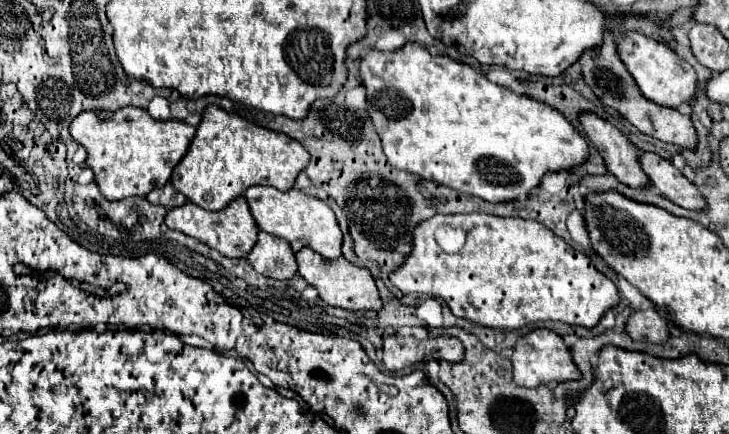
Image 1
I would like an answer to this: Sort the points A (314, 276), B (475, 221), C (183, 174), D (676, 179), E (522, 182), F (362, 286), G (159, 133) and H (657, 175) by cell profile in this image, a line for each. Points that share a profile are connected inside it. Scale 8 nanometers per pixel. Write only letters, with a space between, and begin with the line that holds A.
A F
B
C
D H
E
G

